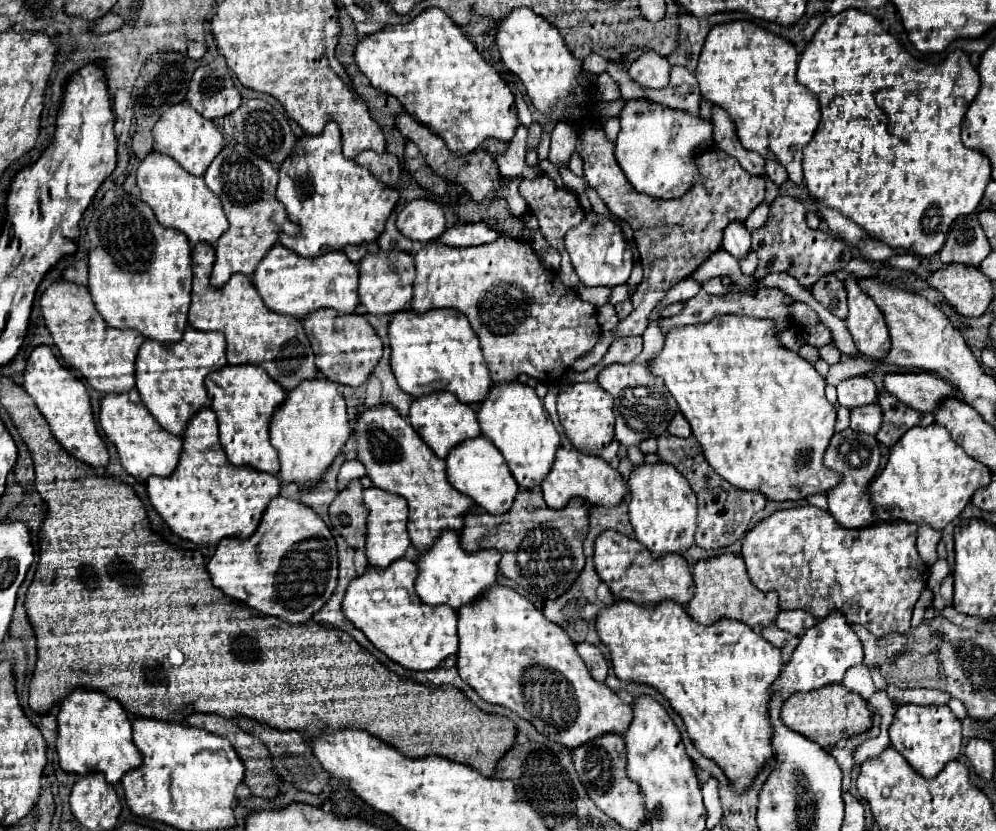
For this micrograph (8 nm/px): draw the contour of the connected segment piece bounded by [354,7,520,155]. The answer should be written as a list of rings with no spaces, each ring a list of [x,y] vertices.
[[[436,7],[410,23],[362,37],[354,55],[372,87],[396,97],[418,123],[442,137],[456,155],[484,149],[488,139],[508,145],[520,127],[508,83],[482,59],[462,29]]]

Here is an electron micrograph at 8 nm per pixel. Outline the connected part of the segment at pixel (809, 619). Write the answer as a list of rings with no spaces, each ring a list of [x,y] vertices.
[[[780,611],[778,619],[776,619],[776,625],[782,631],[788,631],[796,637],[800,637],[802,631],[814,627],[816,623],[818,623],[818,619],[812,613],[806,613],[806,611]]]

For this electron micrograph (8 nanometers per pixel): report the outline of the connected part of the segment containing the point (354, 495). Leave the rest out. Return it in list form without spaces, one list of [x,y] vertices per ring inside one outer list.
[[[358,479],[350,481],[346,489],[338,493],[330,505],[330,525],[344,537],[344,541],[354,549],[364,549],[366,543],[366,517],[368,509],[362,499],[362,483]]]

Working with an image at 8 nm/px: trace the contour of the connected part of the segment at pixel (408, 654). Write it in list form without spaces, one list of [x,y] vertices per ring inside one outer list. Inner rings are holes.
[[[406,557],[394,561],[386,569],[368,567],[364,575],[356,577],[344,595],[344,615],[358,627],[368,641],[388,655],[394,663],[410,671],[430,671],[436,669],[446,657],[458,651],[458,615],[448,605],[422,605],[420,597],[414,593],[414,577],[418,569]],[[372,591],[382,591],[384,597],[374,601]]]

